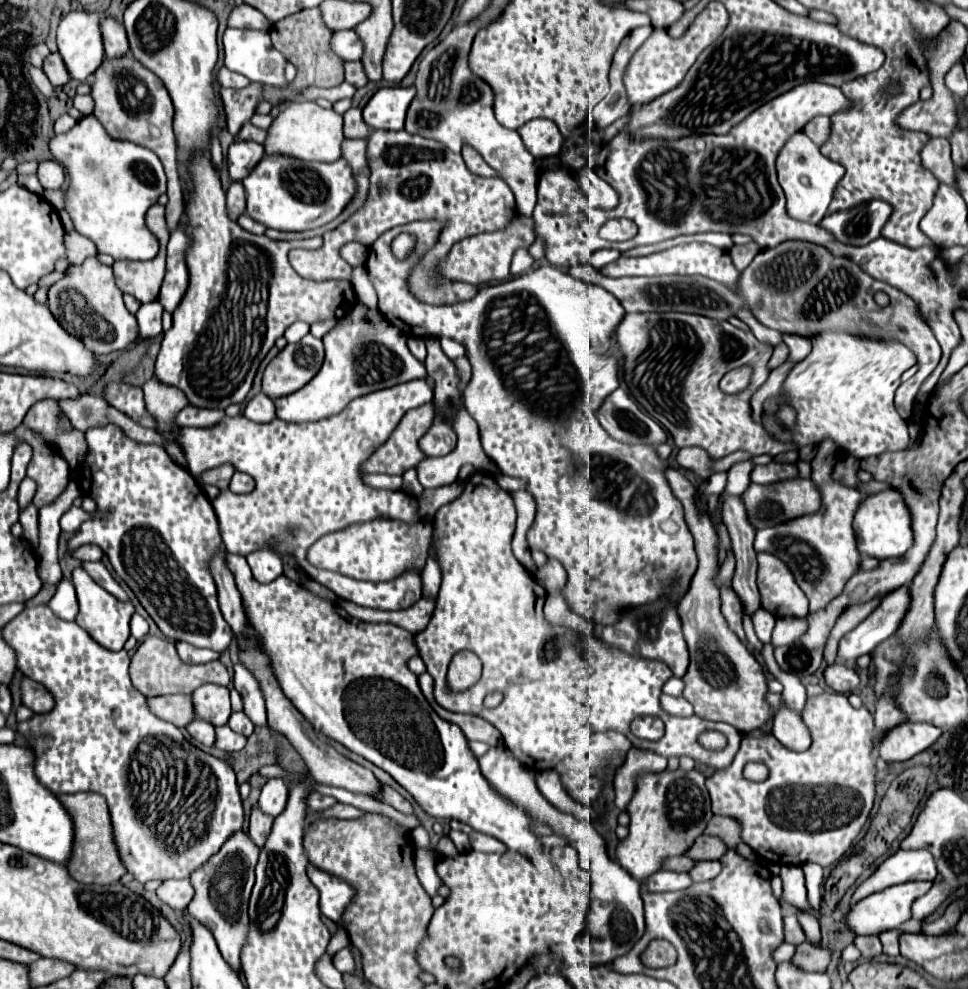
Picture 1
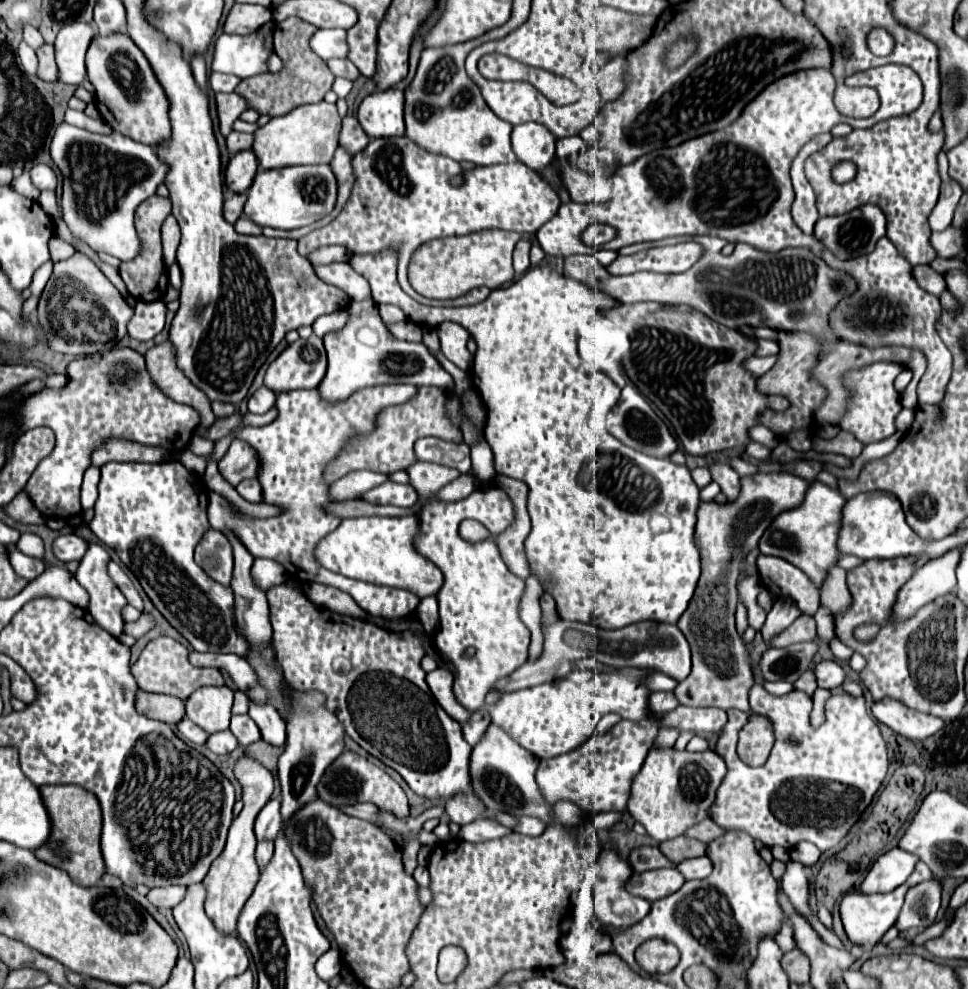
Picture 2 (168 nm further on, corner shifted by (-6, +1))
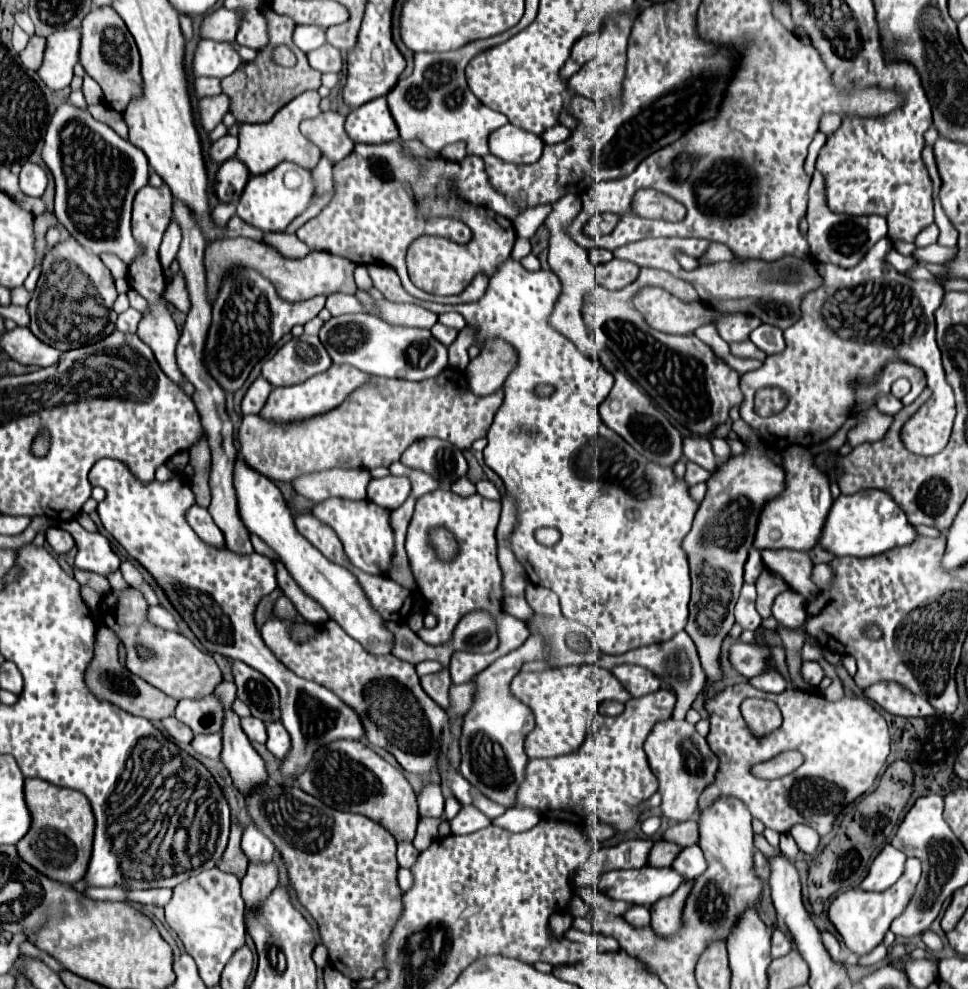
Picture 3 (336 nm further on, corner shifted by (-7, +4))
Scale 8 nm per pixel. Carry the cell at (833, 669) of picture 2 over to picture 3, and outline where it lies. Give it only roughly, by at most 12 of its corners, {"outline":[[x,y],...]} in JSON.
{"outline":[[803,662],[801,676],[809,686],[819,686],[825,672],[817,662]]}

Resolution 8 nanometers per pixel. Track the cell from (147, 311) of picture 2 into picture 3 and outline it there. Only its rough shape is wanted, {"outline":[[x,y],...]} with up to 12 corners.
{"outline":[[129,308],[117,316],[115,328],[135,332],[141,312]]}

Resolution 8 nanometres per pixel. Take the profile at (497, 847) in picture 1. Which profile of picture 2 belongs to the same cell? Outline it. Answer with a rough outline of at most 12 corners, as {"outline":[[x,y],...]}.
{"outline":[[478,817],[460,827],[460,839],[470,843],[506,837],[508,827]]}

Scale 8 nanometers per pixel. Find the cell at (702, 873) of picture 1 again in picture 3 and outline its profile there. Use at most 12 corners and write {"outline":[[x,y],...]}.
{"outline":[[699,846],[683,848],[671,864],[685,880],[693,880],[707,862]]}

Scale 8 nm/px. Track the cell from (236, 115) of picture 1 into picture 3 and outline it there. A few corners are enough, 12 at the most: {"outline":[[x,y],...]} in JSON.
{"outline":[[225,94],[203,98],[195,106],[199,124],[211,132],[227,114]]}

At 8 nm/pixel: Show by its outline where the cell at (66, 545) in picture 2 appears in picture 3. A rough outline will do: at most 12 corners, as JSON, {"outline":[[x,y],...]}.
{"outline":[[61,528],[47,530],[47,542],[57,554],[75,546],[71,534]]}

